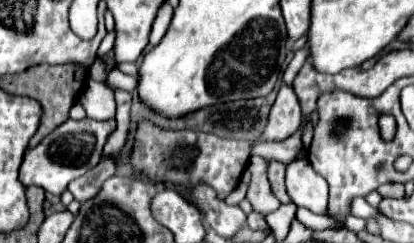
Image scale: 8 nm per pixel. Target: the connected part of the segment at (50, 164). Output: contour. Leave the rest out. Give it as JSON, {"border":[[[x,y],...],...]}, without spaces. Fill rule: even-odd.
{"border":[[[88,117],[82,121],[68,119],[58,129],[54,129],[48,137],[44,137],[34,149],[26,151],[24,161],[20,165],[22,185],[24,187],[38,185],[44,191],[50,191],[52,195],[60,195],[72,179],[84,175],[88,169],[92,169],[100,161],[104,143],[114,129],[116,129],[114,119],[110,121],[94,121]]]}

